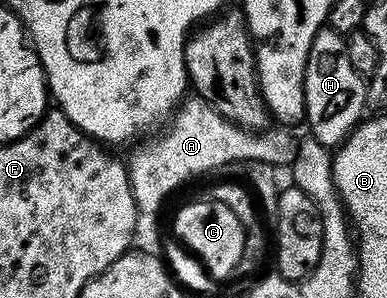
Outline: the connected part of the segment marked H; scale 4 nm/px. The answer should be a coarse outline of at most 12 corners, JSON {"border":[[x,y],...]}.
{"border":[[329,26],[309,46],[306,131],[329,150],[364,119],[368,81]]}

